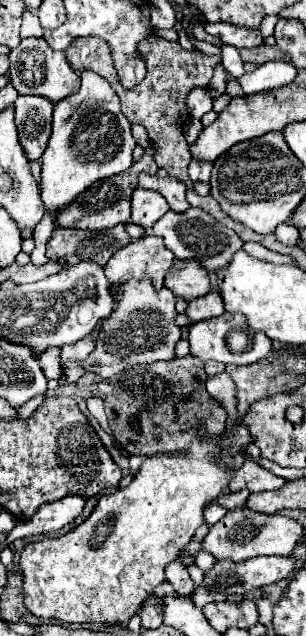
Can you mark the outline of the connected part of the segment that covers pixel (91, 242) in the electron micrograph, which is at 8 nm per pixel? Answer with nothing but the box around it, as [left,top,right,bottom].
[48,226,130,266]

